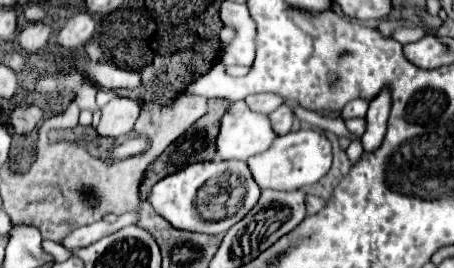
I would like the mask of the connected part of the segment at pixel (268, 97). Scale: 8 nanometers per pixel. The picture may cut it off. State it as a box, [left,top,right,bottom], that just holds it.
[245,92,283,114]

